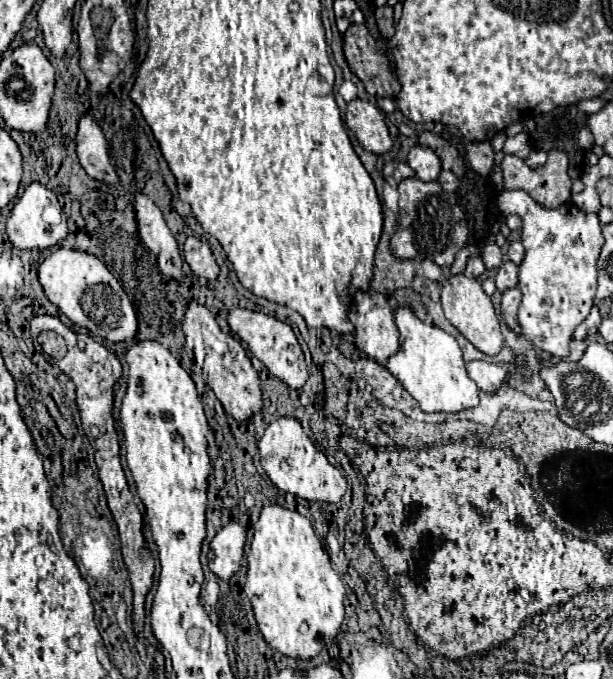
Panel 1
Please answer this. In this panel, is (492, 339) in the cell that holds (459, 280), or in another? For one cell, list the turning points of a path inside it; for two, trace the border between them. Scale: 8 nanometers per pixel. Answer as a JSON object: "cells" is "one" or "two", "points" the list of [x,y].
{"cells":"one","points":[[475,309]]}

